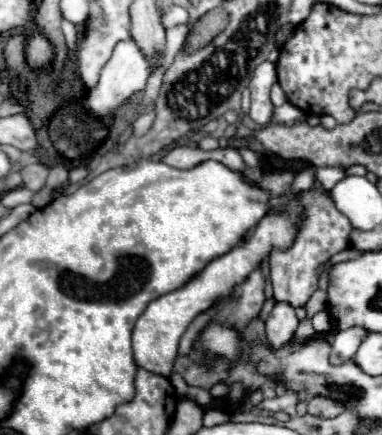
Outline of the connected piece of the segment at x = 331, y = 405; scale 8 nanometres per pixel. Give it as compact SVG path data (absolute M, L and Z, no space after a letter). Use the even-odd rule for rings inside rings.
M312 396L308 402L308 412L314 416L322 416L322 418L334 418L344 410L346 406L342 402L332 400L328 396Z

